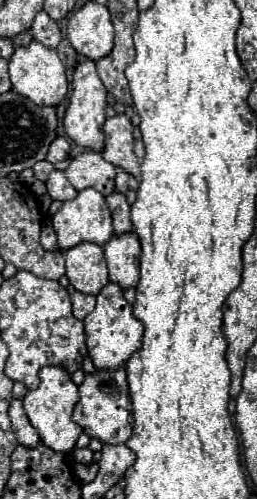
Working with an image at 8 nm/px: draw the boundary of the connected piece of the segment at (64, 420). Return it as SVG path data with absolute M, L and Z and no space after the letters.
M43 367L39 371L39 387L33 391L27 391L23 405L25 405L25 413L31 421L31 425L37 429L43 445L47 445L49 449L57 451L57 453L69 453L75 443L77 437L81 433L81 427L71 419L73 407L79 401L79 393L77 393L77 385L71 381L71 377L67 375L65 369L61 367Z

